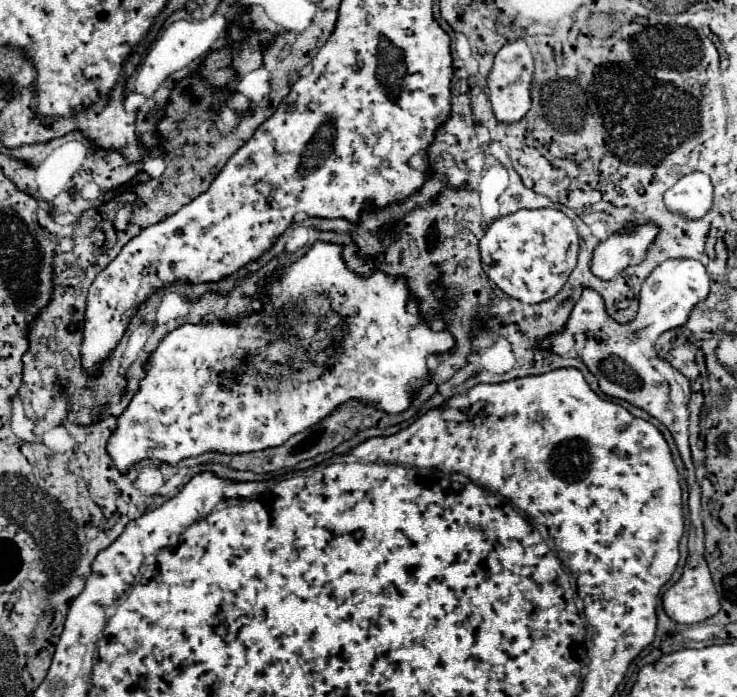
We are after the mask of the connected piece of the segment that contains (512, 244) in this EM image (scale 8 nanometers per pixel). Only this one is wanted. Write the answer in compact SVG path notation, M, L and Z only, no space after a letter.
M521 209L492 223L479 242L483 269L487 277L509 297L541 303L567 283L577 265L579 237L575 223L557 209Z

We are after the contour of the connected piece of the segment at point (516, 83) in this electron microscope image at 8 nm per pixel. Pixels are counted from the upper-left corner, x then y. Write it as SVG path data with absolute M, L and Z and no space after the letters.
M523 39L505 43L496 54L487 78L489 99L493 113L499 123L521 121L531 109L531 83L533 83L533 57Z

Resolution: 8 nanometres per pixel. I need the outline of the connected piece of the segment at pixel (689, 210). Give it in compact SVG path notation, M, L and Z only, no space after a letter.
M701 171L689 173L681 177L671 189L667 189L663 199L671 213L685 215L687 219L701 219L713 205L711 179Z

